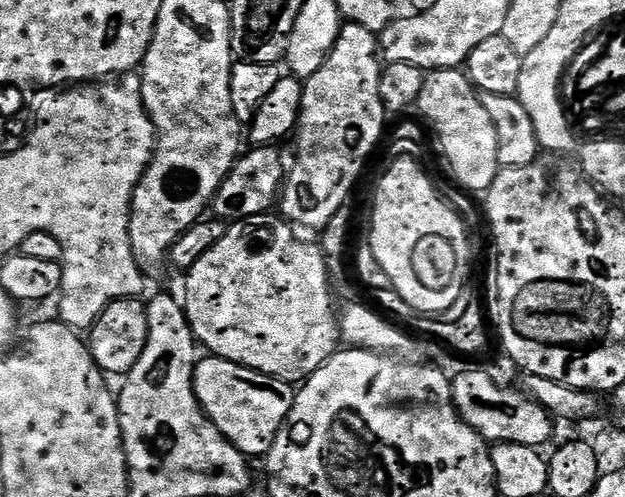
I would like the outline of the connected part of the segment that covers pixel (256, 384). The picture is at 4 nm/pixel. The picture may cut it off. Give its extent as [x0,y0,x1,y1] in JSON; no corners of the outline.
[193,356,294,456]

